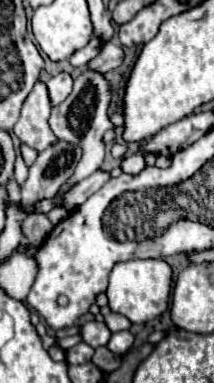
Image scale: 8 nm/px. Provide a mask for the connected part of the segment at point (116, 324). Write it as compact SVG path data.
M110 313L110 315L106 315L106 317L104 317L104 323L106 323L106 327L108 327L112 333L129 330L130 325L132 325L124 315L118 315L118 313Z

